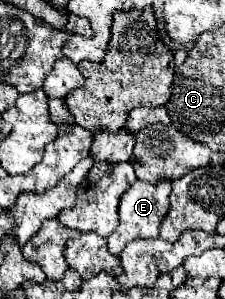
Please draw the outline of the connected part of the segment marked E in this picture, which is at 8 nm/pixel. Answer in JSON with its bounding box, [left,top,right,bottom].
[108,181,172,255]

